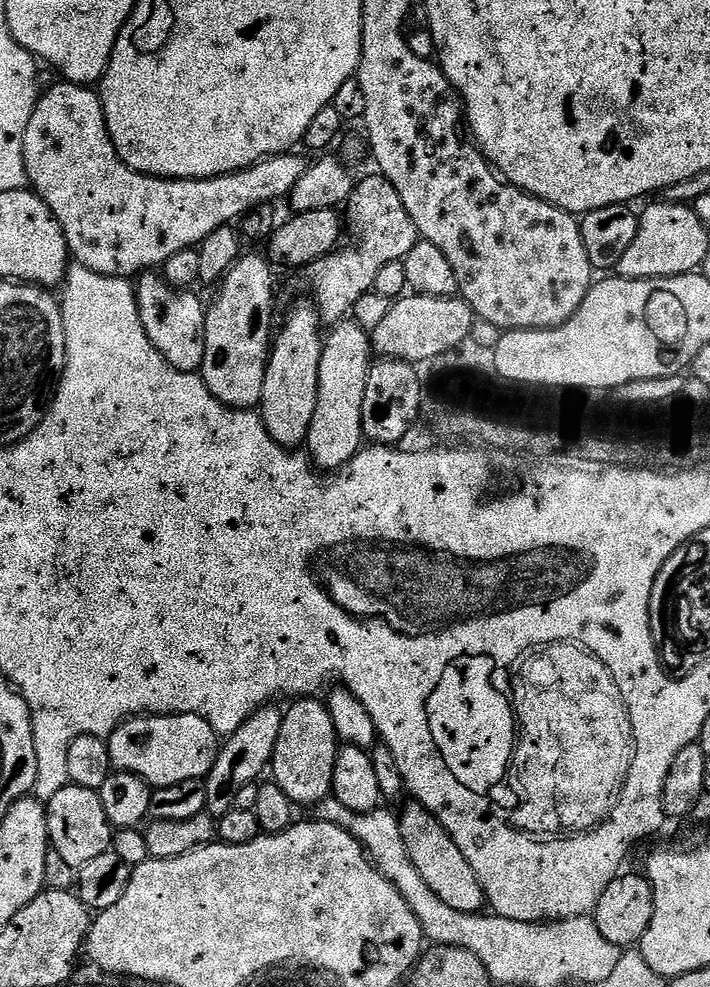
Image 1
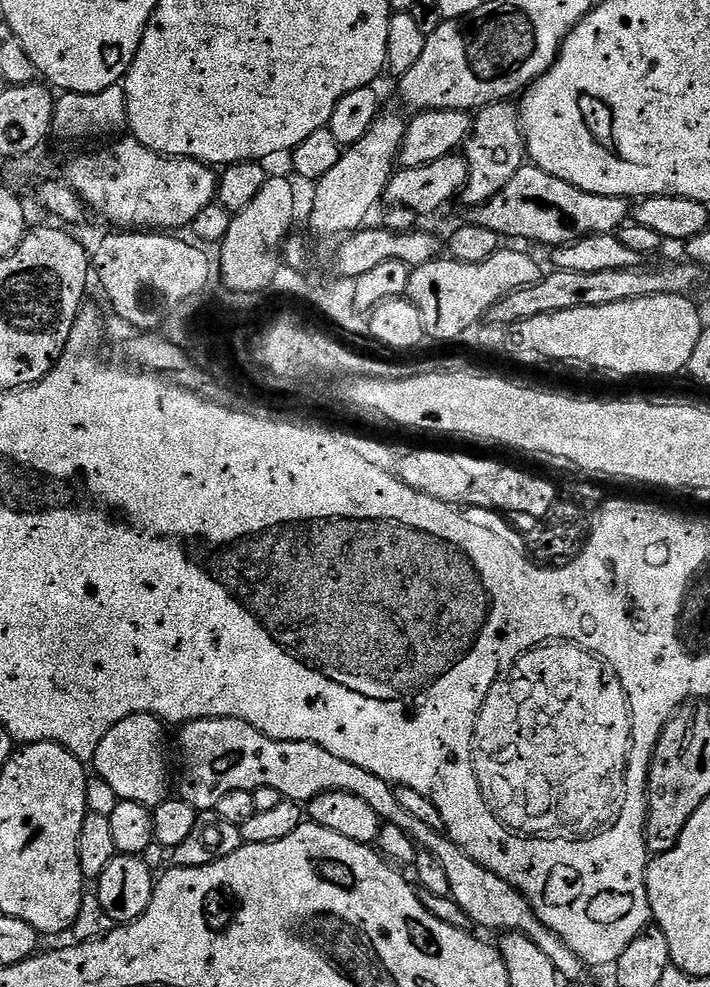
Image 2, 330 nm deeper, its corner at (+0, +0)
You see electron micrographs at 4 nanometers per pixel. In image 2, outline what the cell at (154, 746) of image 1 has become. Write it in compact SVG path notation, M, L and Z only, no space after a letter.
M133 712L130 718L122 718L122 722L114 725L106 734L106 738L102 738L96 751L94 761L96 770L94 768L94 772L97 777L104 779L107 785L114 790L119 801L138 802L142 806L153 809L164 800L169 799L168 756L164 753L164 728L165 725L158 717Z

